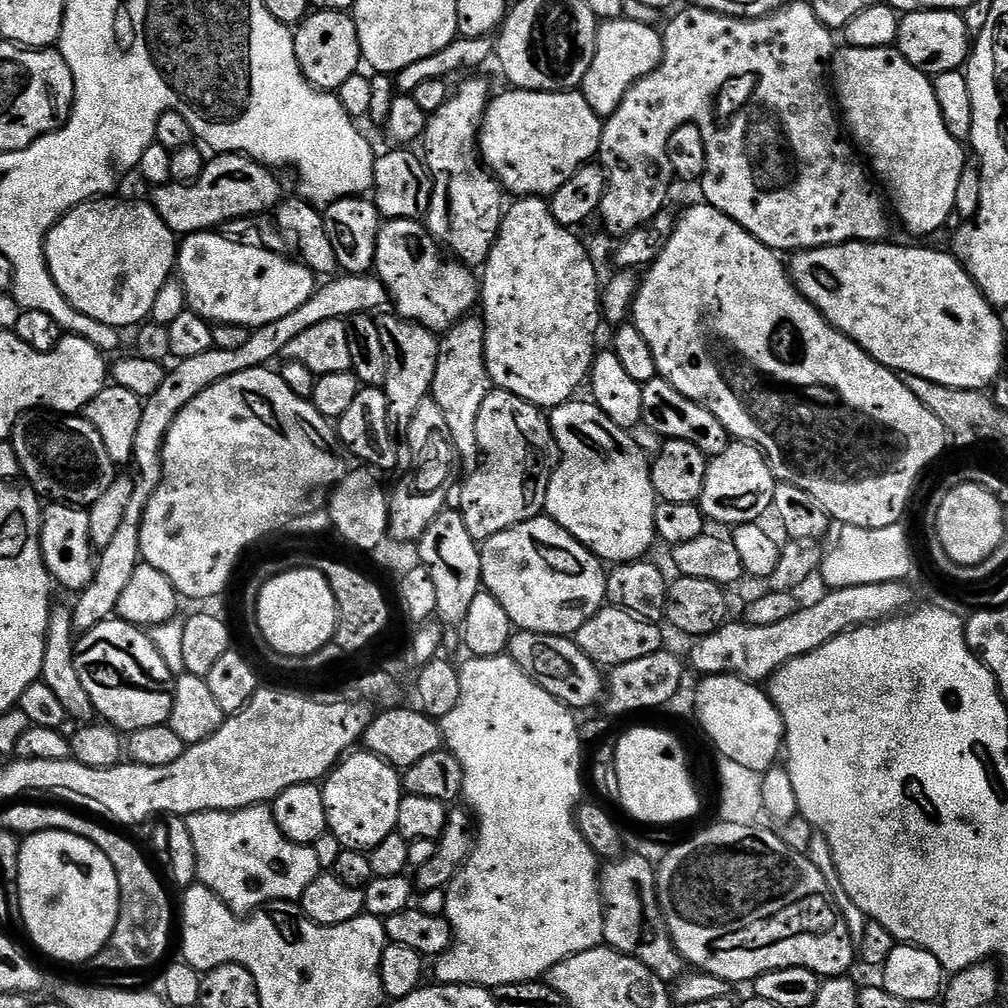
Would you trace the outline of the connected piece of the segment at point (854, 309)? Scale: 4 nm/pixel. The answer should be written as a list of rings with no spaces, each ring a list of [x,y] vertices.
[[[851,240],[849,244],[831,244],[825,248],[807,248],[805,252],[795,253],[790,260],[790,275],[796,288],[807,298],[839,332],[846,334],[866,354],[870,354],[882,366],[891,368],[897,374],[905,377],[917,376],[930,382],[938,382],[947,388],[975,388],[988,390],[1001,379],[1004,368],[1004,324],[1001,313],[992,307],[970,274],[960,264],[959,259],[951,251],[939,252],[936,248],[903,248],[900,244],[889,242],[869,242],[866,240]]]

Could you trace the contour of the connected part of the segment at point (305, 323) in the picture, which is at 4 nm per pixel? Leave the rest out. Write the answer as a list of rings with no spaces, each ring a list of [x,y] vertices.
[[[340,274],[321,283],[312,297],[302,306],[298,306],[298,310],[294,310],[294,314],[286,314],[286,318],[278,318],[278,322],[270,322],[266,326],[255,329],[246,346],[238,346],[238,350],[211,348],[206,350],[206,354],[197,354],[195,358],[179,361],[175,365],[177,368],[173,372],[171,369],[165,375],[162,386],[143,401],[142,422],[138,424],[138,438],[135,439],[132,455],[140,476],[135,477],[134,494],[130,494],[126,514],[113,540],[99,549],[94,582],[90,582],[90,586],[86,586],[86,590],[75,597],[76,604],[74,603],[72,617],[77,633],[83,634],[94,630],[94,626],[116,616],[118,598],[122,598],[126,586],[130,586],[130,578],[134,578],[134,570],[138,570],[138,566],[142,563],[140,554],[142,518],[146,514],[146,506],[154,490],[158,490],[160,479],[164,476],[164,439],[172,423],[178,418],[178,414],[182,414],[182,410],[190,406],[190,402],[194,402],[194,398],[198,398],[202,390],[214,386],[214,382],[225,380],[234,374],[242,374],[242,370],[254,370],[271,365],[273,363],[271,360],[281,359],[286,346],[290,346],[290,342],[294,342],[298,334],[310,330],[310,326],[318,326],[318,322],[347,321],[354,316],[376,314],[387,309],[384,307],[389,307],[389,304],[388,290],[379,276]]]

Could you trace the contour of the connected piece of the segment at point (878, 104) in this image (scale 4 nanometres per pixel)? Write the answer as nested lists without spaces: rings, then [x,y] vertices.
[[[847,46],[837,51],[830,65],[830,76],[834,81],[839,115],[855,147],[857,144],[861,148],[859,151],[866,157],[875,179],[883,185],[886,192],[888,187],[887,195],[895,215],[897,212],[901,222],[916,236],[928,236],[931,232],[938,231],[948,219],[953,219],[956,211],[954,194],[958,190],[958,178],[962,178],[966,155],[964,156],[965,145],[952,137],[950,130],[946,130],[946,122],[942,122],[942,110],[938,110],[938,98],[934,98],[934,86],[930,77],[921,68],[914,67],[895,47]]]

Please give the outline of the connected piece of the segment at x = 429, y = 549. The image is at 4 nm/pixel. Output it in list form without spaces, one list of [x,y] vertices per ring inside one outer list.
[[[445,510],[430,522],[426,534],[418,542],[419,563],[427,568],[430,578],[434,578],[434,591],[438,594],[436,616],[441,625],[463,625],[470,602],[482,591],[481,545],[470,534],[459,510]]]

